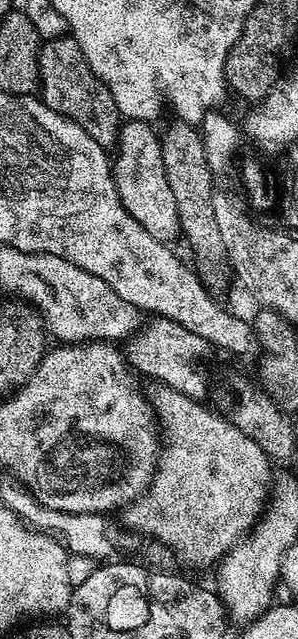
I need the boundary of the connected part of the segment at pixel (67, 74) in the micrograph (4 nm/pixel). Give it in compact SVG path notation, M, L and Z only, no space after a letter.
M65 35L53 41L45 40L39 53L40 85L38 96L46 107L70 119L78 127L89 131L96 129L119 130L122 118L118 111L118 103L114 103L114 95L106 87L106 83L92 70L82 47L75 37Z

